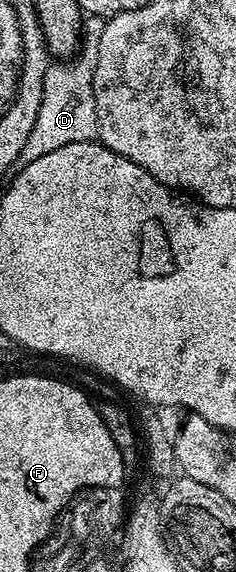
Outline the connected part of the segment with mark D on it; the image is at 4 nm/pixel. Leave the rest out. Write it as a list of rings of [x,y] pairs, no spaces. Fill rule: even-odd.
[[[93,16],[87,17],[82,32],[82,45],[73,60],[51,65],[44,76],[40,112],[36,116],[36,124],[32,124],[32,132],[22,148],[21,157],[26,162],[36,160],[36,156],[44,156],[44,152],[56,152],[56,148],[64,148],[64,144],[80,144],[93,142],[98,136],[96,120],[96,96],[94,95],[94,73],[96,72],[96,56],[100,32],[104,32],[104,21]]]

